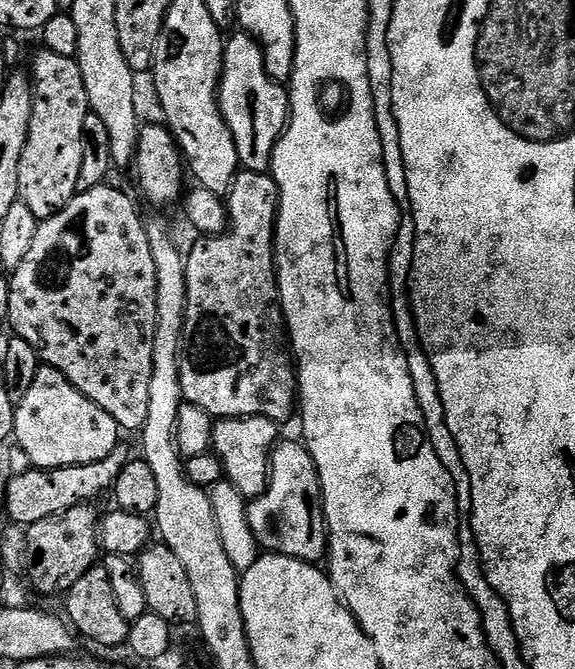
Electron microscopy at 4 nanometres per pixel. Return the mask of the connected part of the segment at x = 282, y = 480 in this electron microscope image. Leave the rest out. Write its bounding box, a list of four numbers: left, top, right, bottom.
[248,439,328,562]

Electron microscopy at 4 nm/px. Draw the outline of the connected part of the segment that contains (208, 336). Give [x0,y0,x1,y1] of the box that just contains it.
[180,171,298,422]

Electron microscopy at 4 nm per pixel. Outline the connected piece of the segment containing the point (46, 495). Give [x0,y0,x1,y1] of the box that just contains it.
[4,446,130,526]

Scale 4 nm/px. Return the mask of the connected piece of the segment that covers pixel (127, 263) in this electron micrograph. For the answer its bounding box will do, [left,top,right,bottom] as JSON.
[7,187,158,434]

